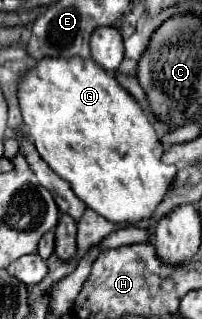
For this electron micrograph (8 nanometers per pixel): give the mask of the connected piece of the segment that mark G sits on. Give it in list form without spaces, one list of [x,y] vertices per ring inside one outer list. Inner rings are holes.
[[[41,58],[35,68],[27,70],[17,82],[17,98],[23,114],[23,124],[33,138],[33,144],[49,168],[71,184],[71,190],[85,202],[87,208],[109,218],[111,222],[135,224],[149,218],[155,206],[167,194],[177,168],[161,162],[165,146],[141,110],[137,100],[119,86],[113,74],[103,70],[91,58]]]

